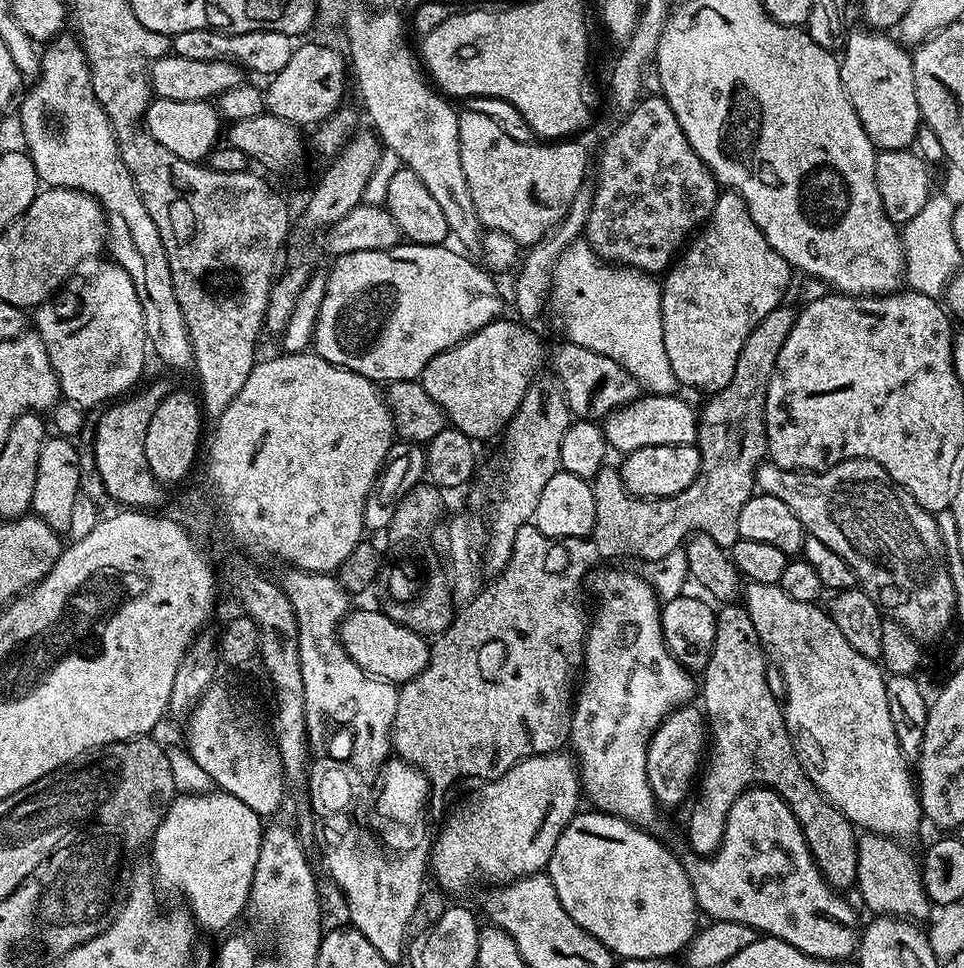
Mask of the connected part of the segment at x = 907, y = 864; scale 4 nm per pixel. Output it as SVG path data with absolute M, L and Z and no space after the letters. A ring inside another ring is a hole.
M864 832L857 839L858 874L856 875L855 891L860 891L866 907L872 914L898 916L901 920L913 922L927 921L933 903L924 892L922 868L907 852L905 845L899 840L891 840L877 832Z

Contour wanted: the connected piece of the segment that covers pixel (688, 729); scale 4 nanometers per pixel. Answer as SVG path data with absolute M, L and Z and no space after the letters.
M689 702L682 708L675 708L656 727L652 741L648 744L648 781L656 796L657 805L665 809L676 808L684 799L689 799L688 791L691 788L693 791L702 768L702 757L706 752L706 717L694 705L695 703Z

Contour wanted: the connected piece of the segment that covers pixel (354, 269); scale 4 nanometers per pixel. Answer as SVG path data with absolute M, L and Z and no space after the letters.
M401 242L395 244L390 250L358 250L357 252L345 252L337 255L332 264L332 272L327 273L328 285L326 286L326 298L322 298L322 310L318 314L318 326L316 327L316 338L314 341L314 351L317 356L326 358L339 368L349 368L358 374L362 374L373 382L391 382L394 380L416 380L424 373L424 368L438 353L452 348L467 336L472 336L482 326L486 326L490 321L497 319L500 312L500 292L496 289L496 284L491 275L479 263L467 260L463 256L463 251L455 247L448 248L444 244L414 244L411 242Z

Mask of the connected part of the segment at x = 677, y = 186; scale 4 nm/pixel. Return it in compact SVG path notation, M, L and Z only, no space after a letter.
M660 94L647 96L621 119L600 157L595 157L596 188L591 189L592 209L584 236L601 260L657 274L675 261L689 239L688 232L695 233L708 219L718 185L686 142L667 100Z

